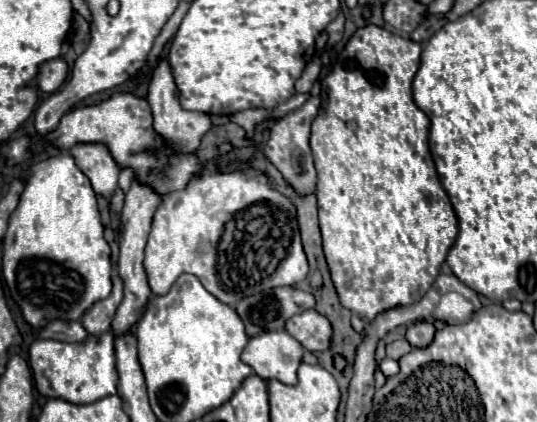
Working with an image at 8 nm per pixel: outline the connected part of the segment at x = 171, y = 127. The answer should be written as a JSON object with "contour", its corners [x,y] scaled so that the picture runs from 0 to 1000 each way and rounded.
{"contour":[[[300,140],[285,173],[281,173],[281,192],[277,192],[277,220],[274,220],[274,239],[281,249],[285,263],[285,301],[289,310],[326,353],[326,358],[341,358],[341,363],[356,363],[371,348],[374,325],[393,306],[393,282],[385,268],[371,268],[371,263],[348,263],[333,249],[333,211],[326,201],[322,173],[318,173],[318,154],[311,140]]]}

